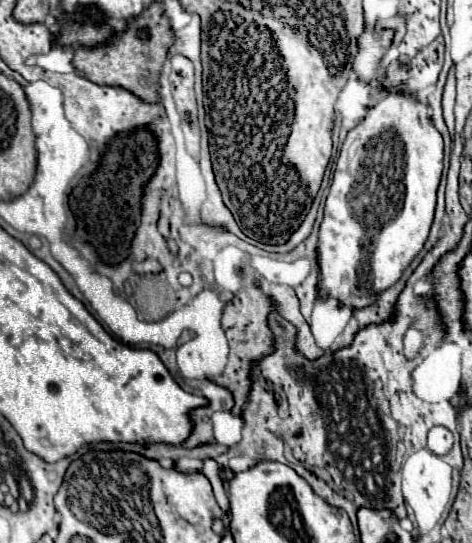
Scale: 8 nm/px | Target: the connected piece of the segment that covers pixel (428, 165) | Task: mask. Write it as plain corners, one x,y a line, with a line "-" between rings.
389,92
387,96
381,98
381,102
377,102
375,106
369,108
365,120
355,126
343,148
341,148
341,156
335,168
335,178
331,182
331,190
325,202
325,216
321,222
321,230
319,230
319,282
317,282
317,294
321,298
333,298
337,300
339,306
351,308
351,310
359,310
365,306
371,306
377,300
377,294
381,294
383,290
387,290
389,286
393,286
405,272
405,268
413,262
413,258
419,254
419,250
423,248
427,236
429,236
429,228
433,222
433,210
435,210
435,192
439,186
439,178
441,178
441,170
443,170
443,138
437,132
437,128
433,126
433,122
427,116
427,104
419,104
415,100
411,100
405,92

